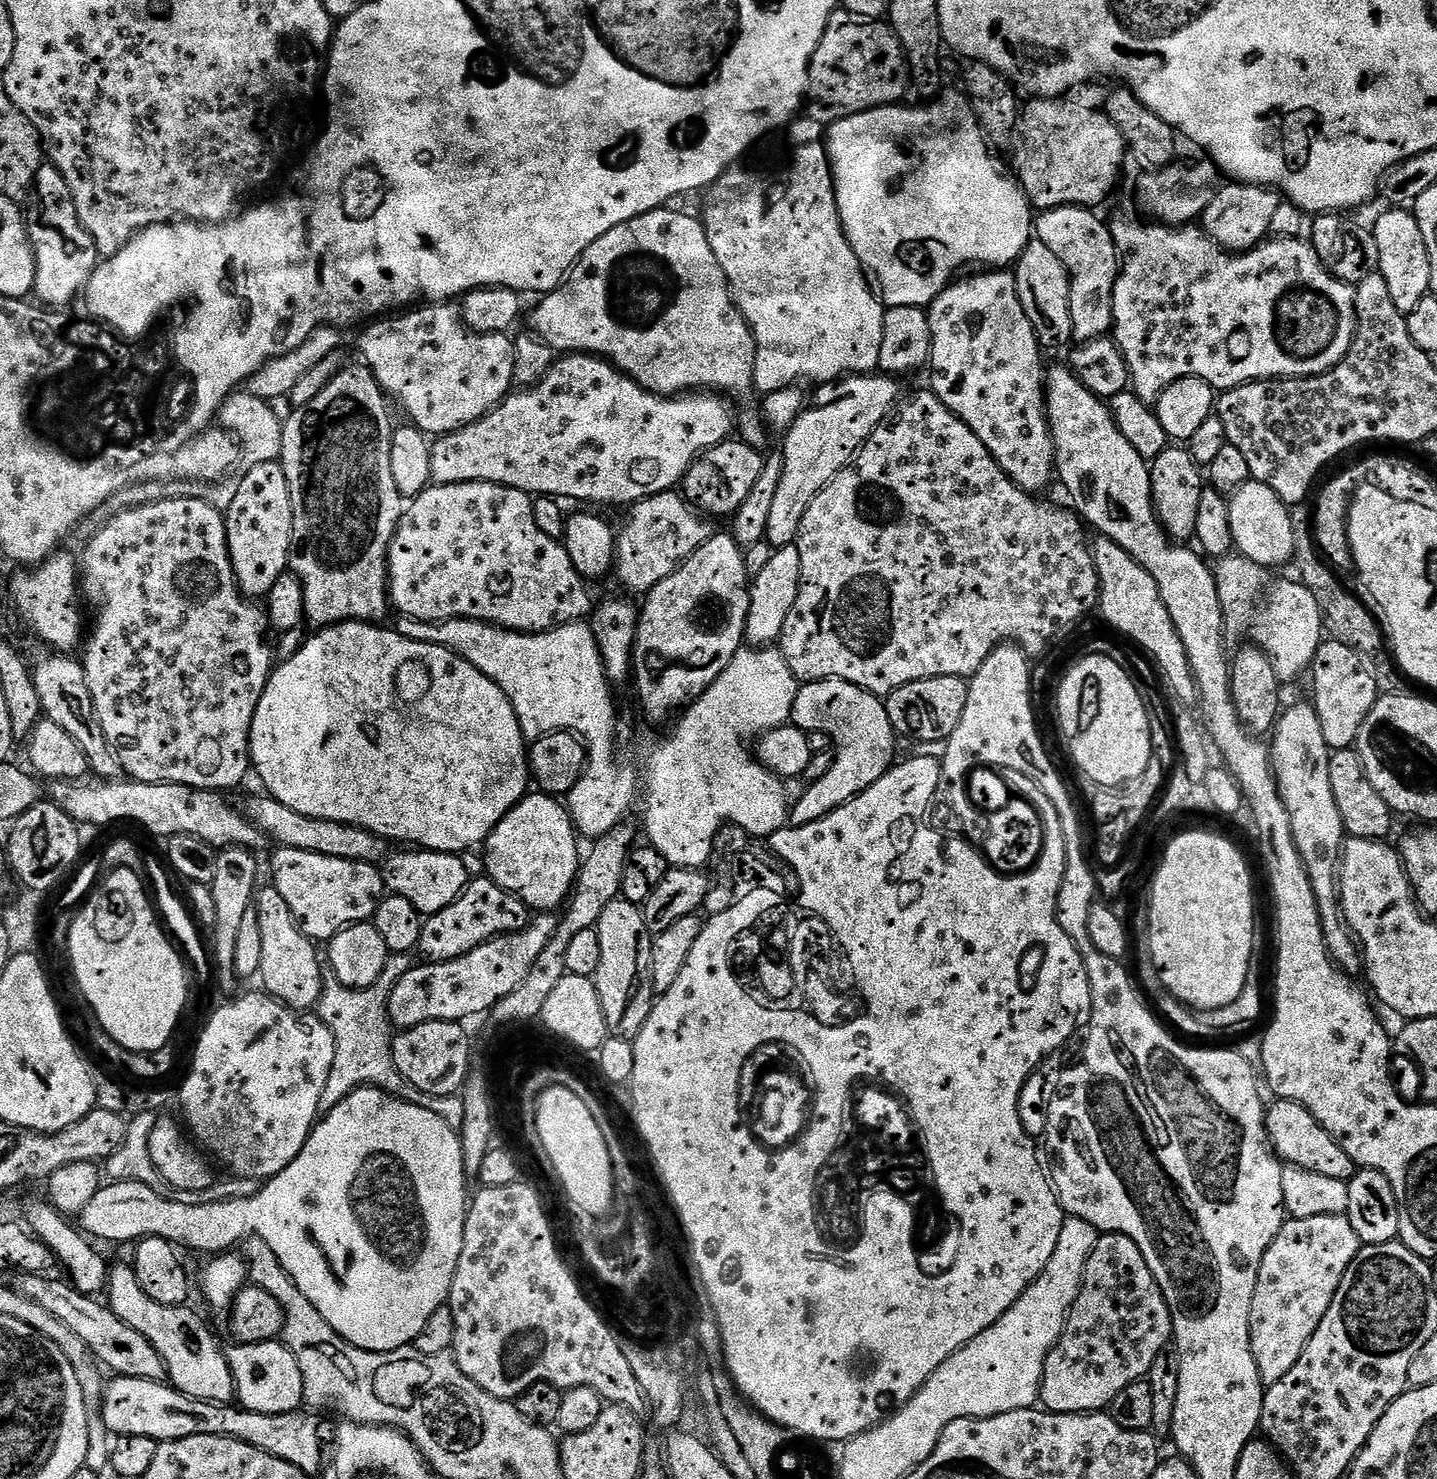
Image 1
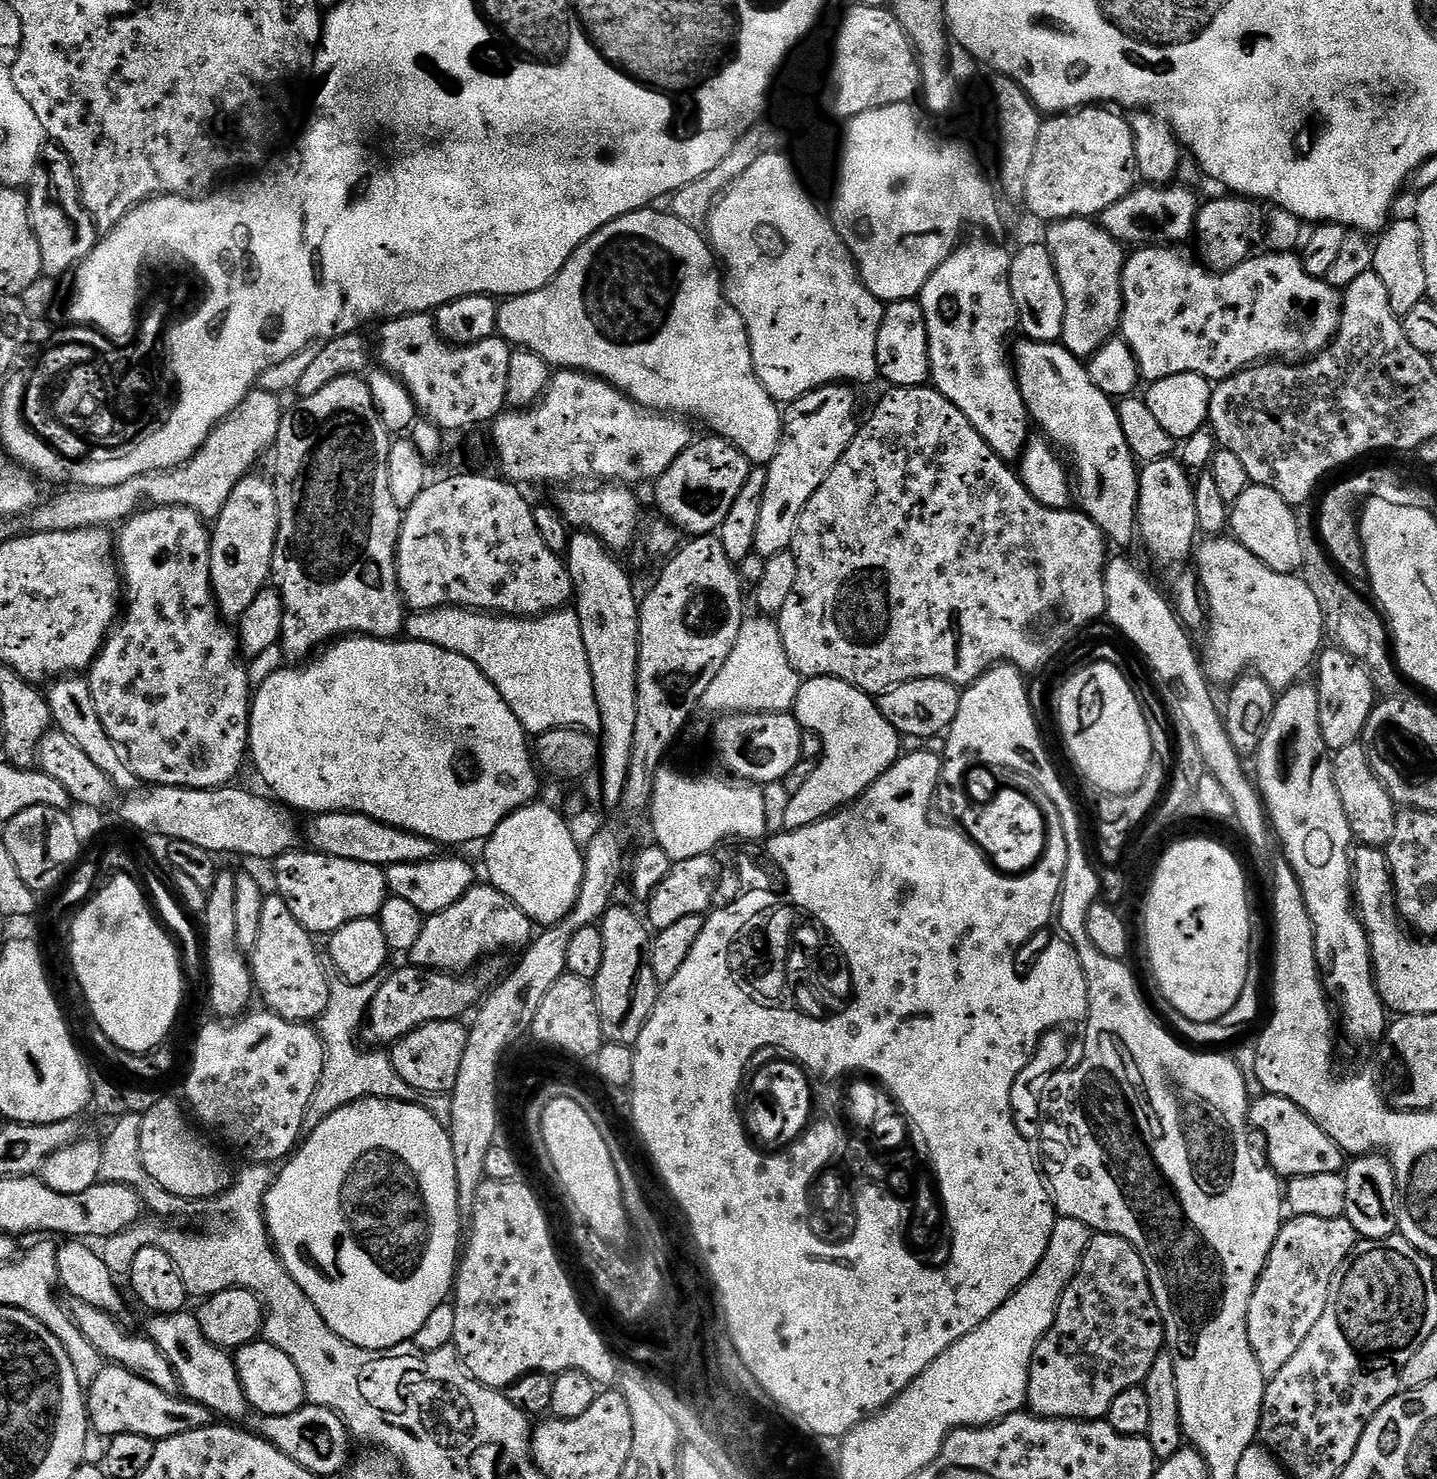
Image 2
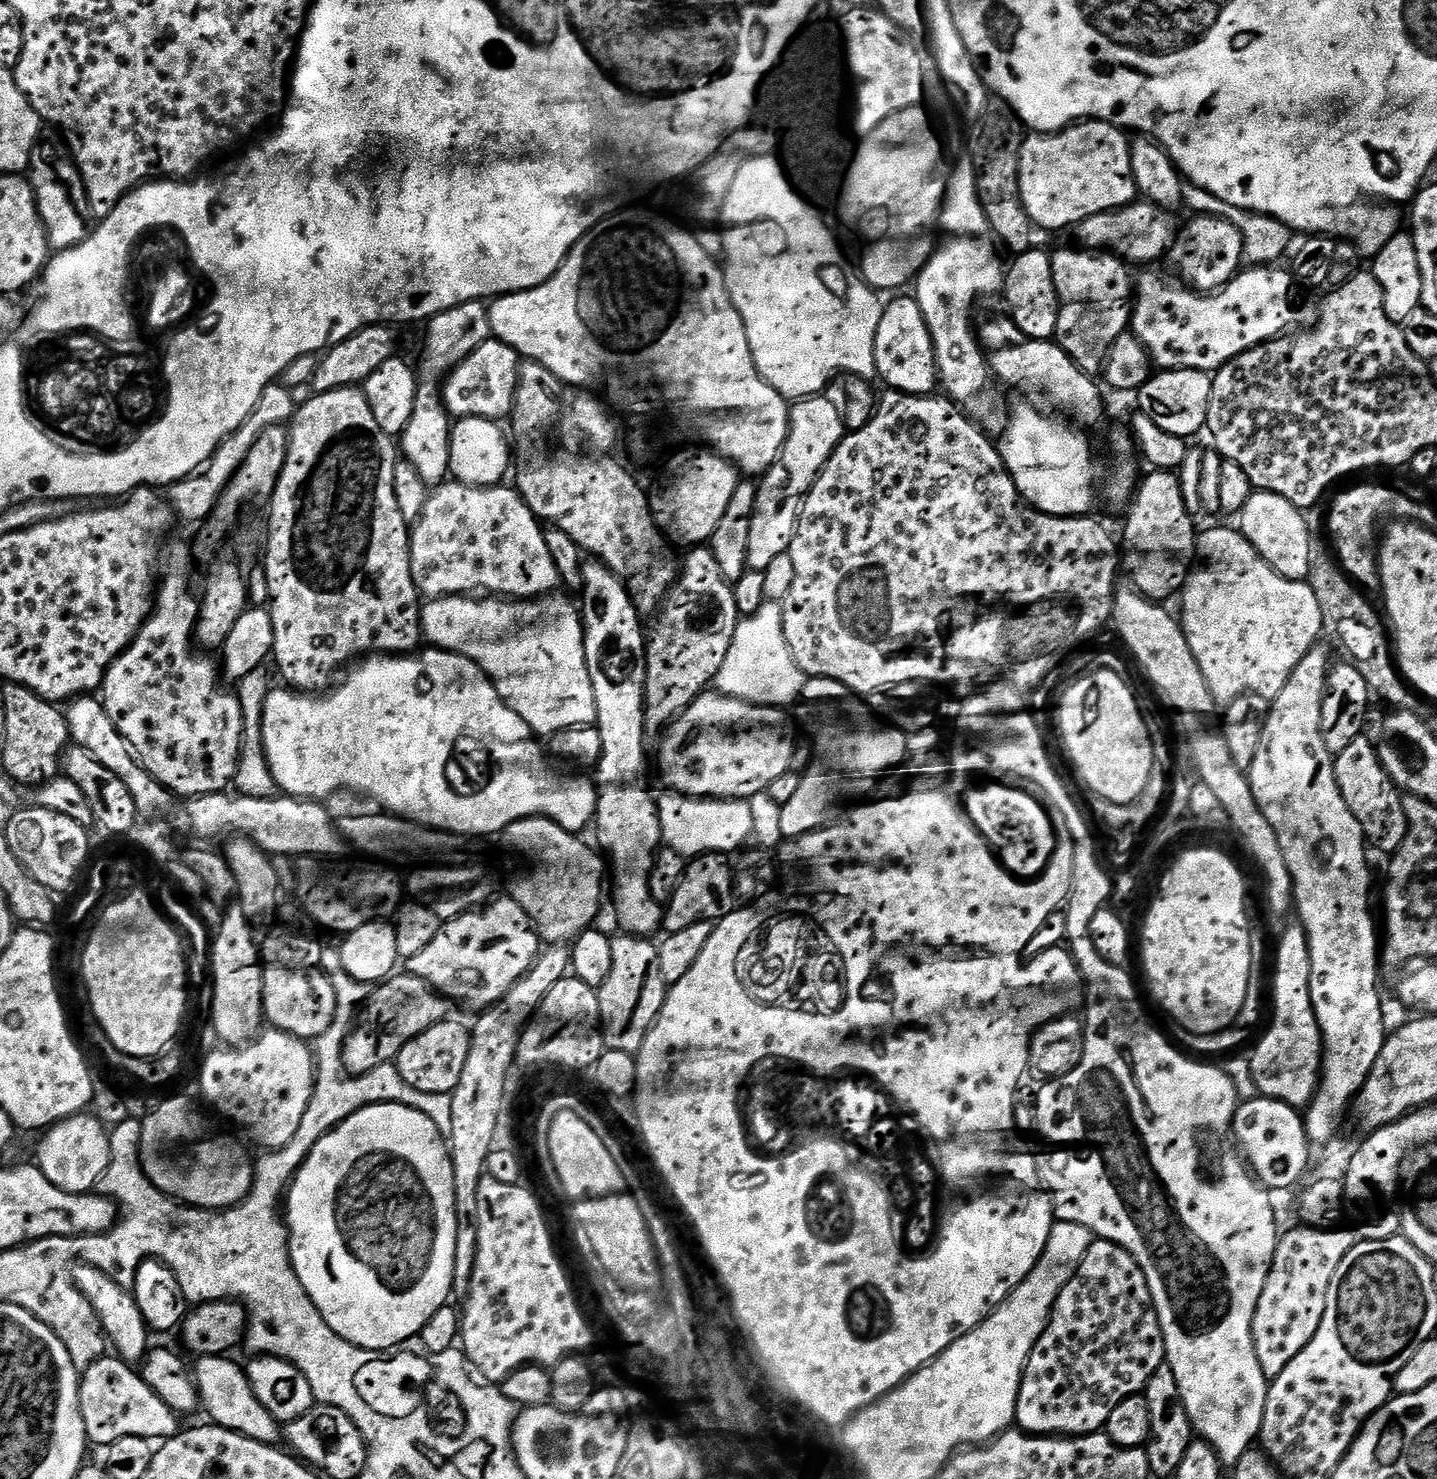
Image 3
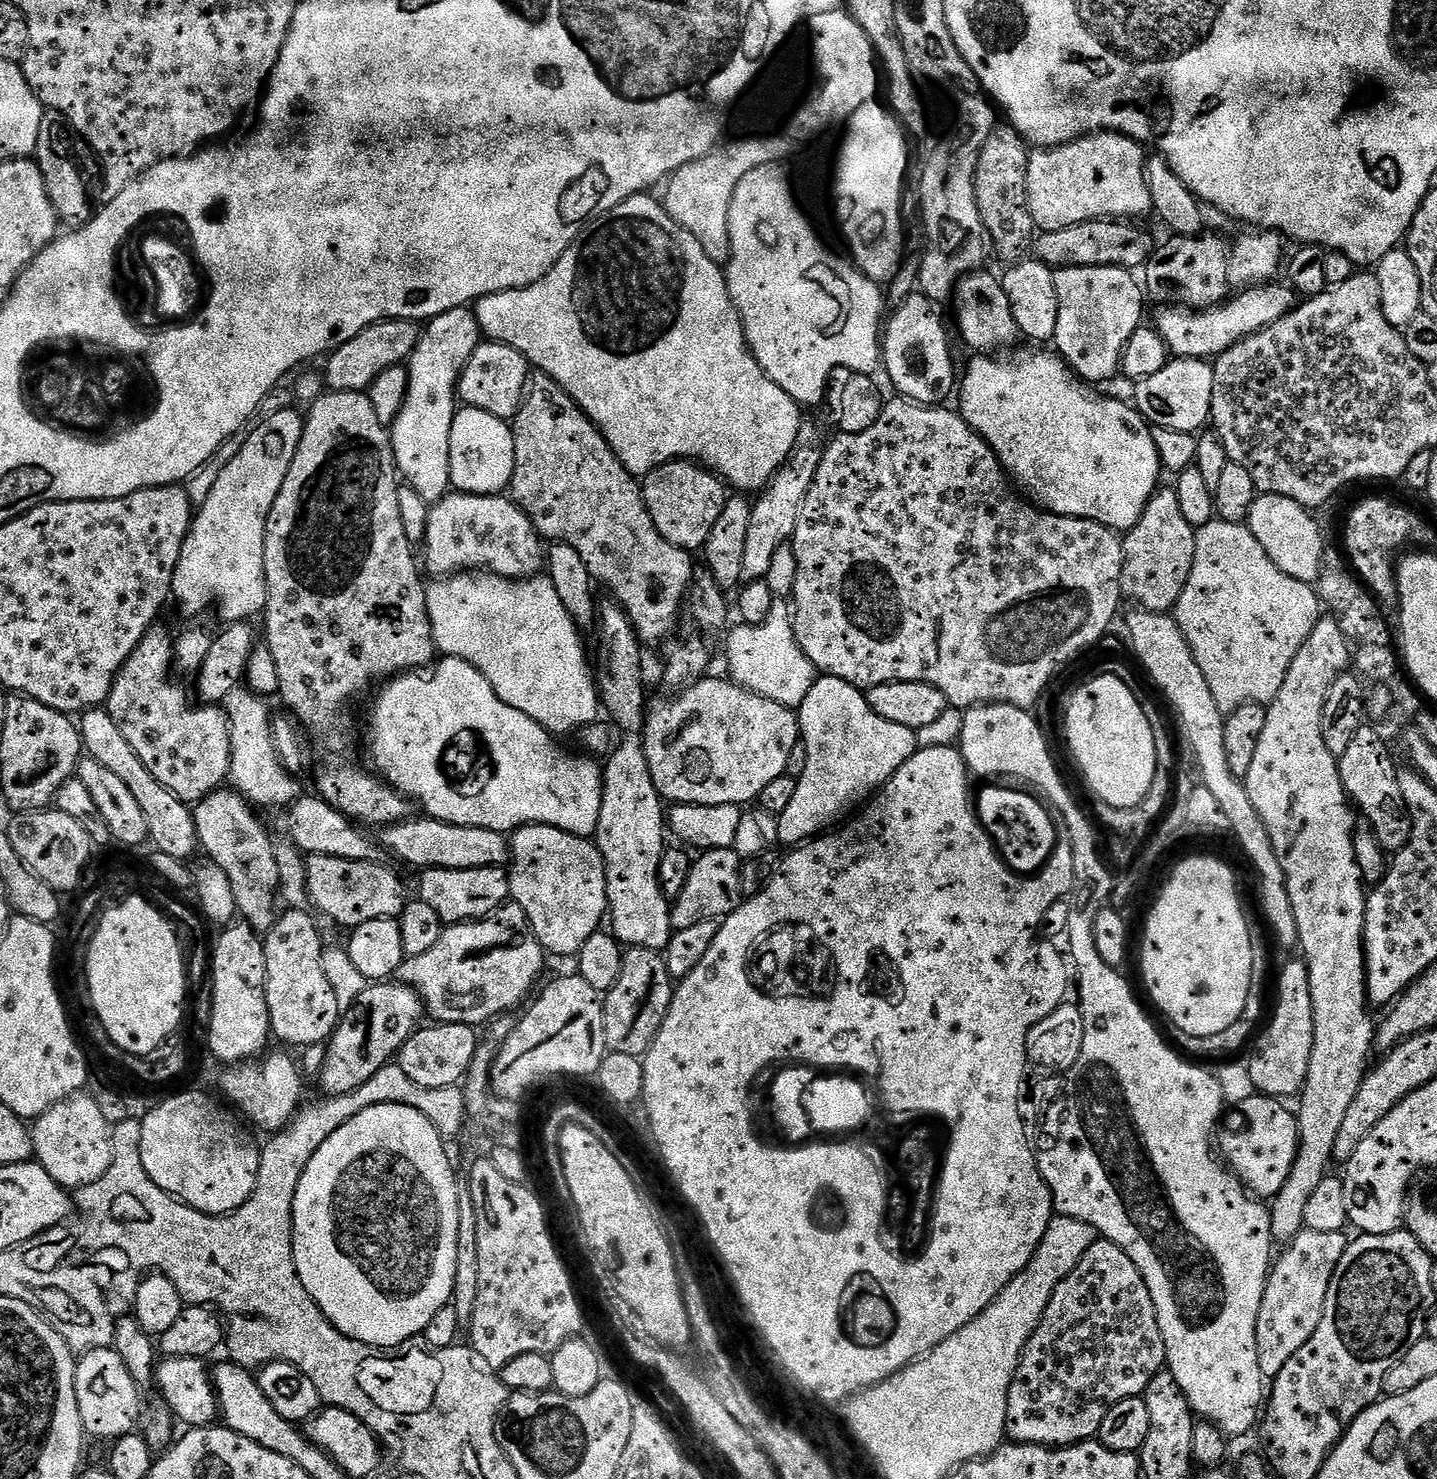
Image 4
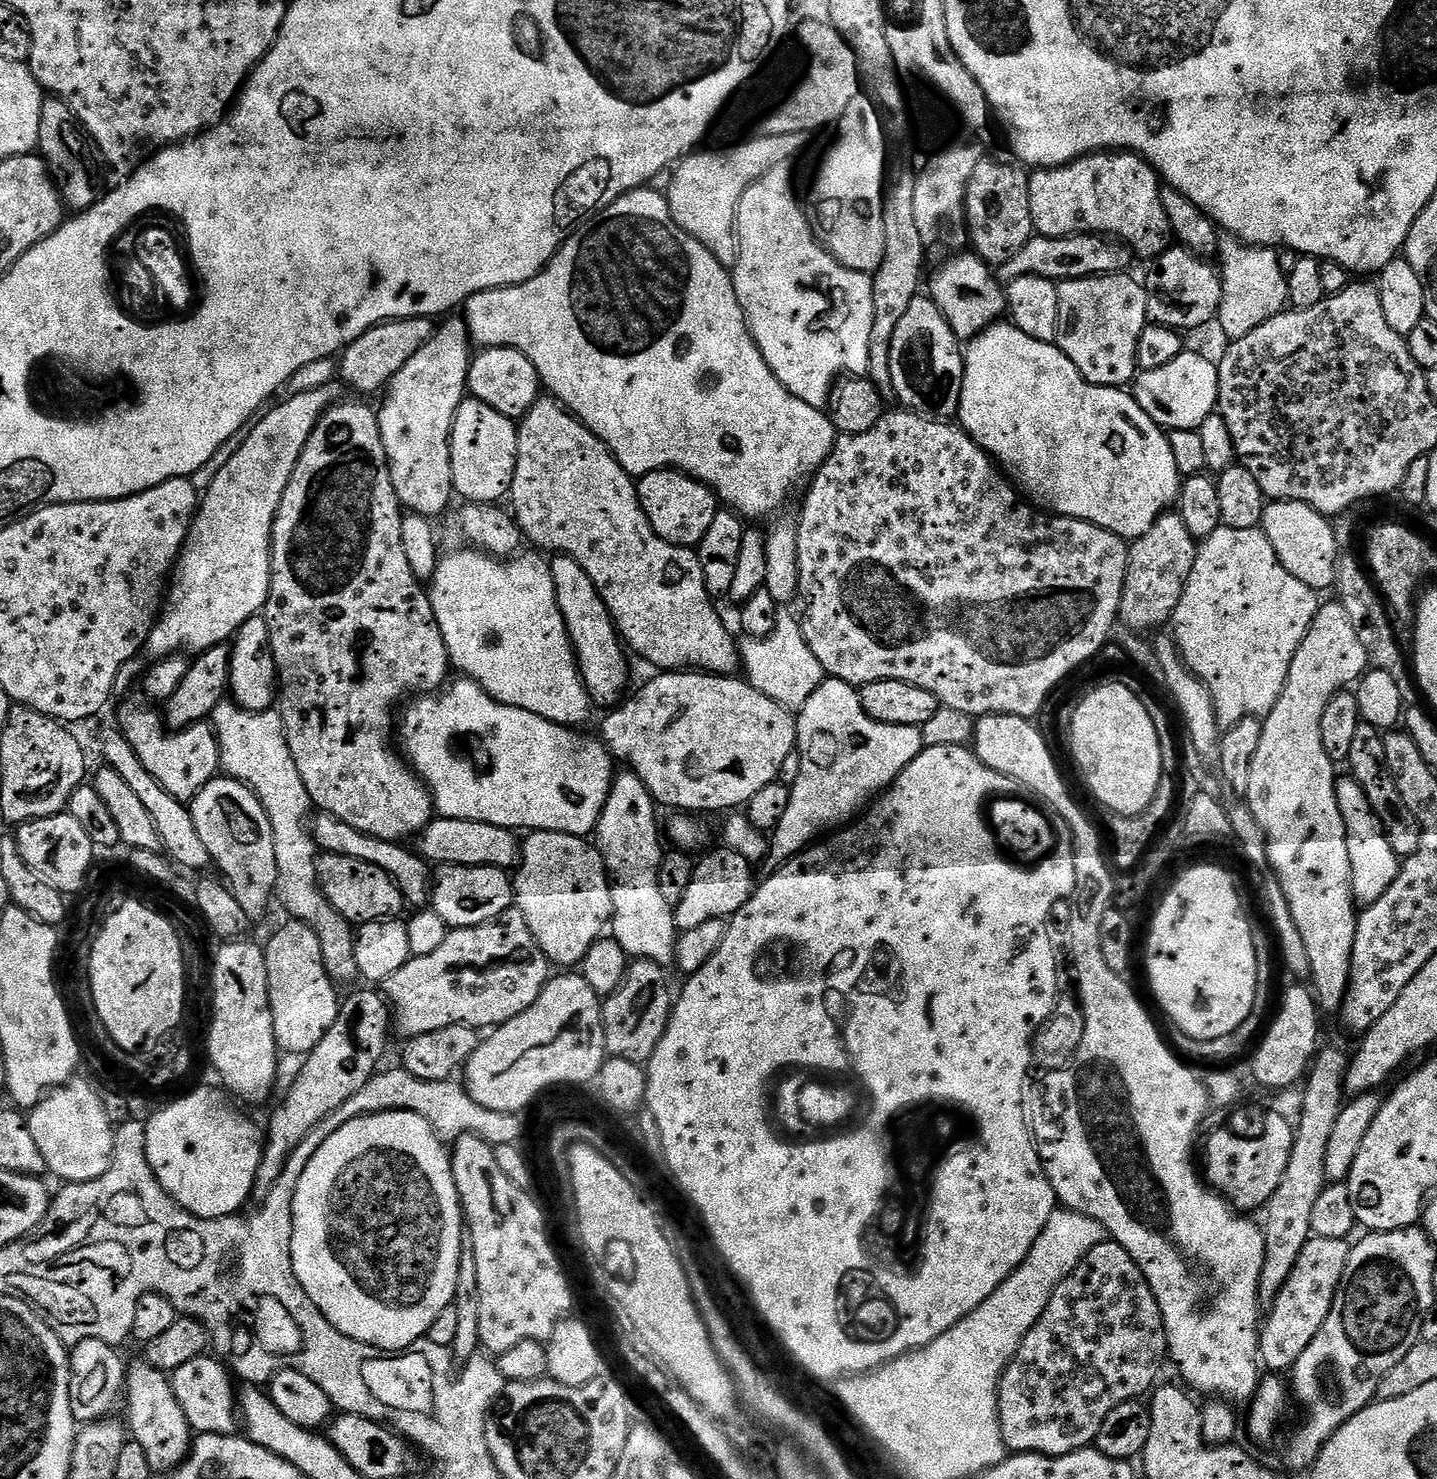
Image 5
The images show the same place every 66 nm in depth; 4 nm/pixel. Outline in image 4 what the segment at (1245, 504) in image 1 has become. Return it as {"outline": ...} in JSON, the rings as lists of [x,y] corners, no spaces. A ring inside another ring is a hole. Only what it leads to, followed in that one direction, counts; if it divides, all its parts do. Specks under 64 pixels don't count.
{"outline":[[[1260,494],[1257,495],[1246,523],[1254,538],[1258,538],[1262,550],[1270,554],[1270,562],[1274,562],[1282,574],[1290,574],[1290,578],[1298,578],[1298,582],[1303,584],[1317,583],[1323,570],[1326,536],[1309,509],[1285,496]]]}

